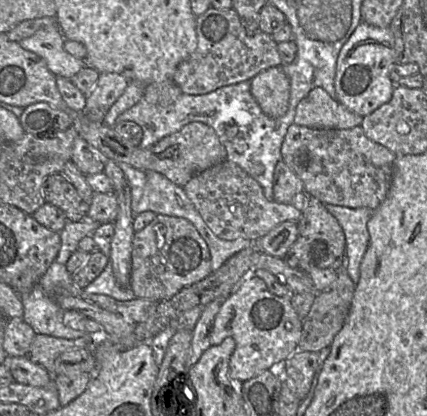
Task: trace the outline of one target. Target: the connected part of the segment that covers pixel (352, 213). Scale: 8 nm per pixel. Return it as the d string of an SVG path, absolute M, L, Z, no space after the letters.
M324 204L324 206L337 219L343 229L345 236L343 269L356 285L360 277L360 264L369 244L367 223L373 210L366 207L348 208L331 204Z

